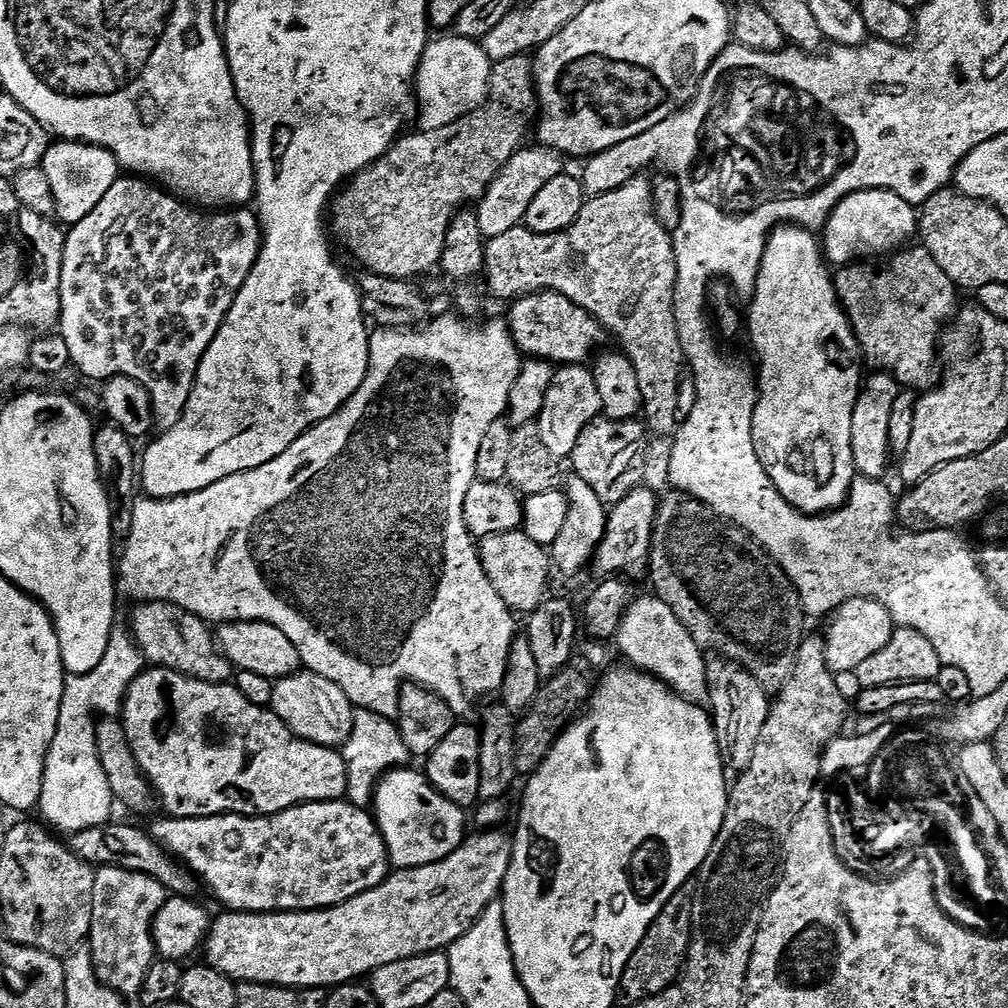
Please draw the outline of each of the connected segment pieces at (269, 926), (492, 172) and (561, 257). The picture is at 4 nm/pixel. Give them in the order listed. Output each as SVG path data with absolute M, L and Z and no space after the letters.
M480 830L477 836L469 835L459 848L430 866L393 871L378 886L332 908L310 912L221 911L221 916L211 921L206 937L207 963L233 982L331 990L371 977L382 966L390 966L390 962L447 950L472 929L477 918L501 895L512 861L512 840L492 831L496 830Z
M520 53L495 61L488 83L487 102L478 110L438 130L416 130L413 136L401 135L381 160L351 177L347 187L335 197L336 236L344 243L345 250L360 263L361 269L387 279L411 281L414 278L412 276L420 276L432 267L435 269L442 258L453 216L462 206L477 203L484 197L484 191L492 185L506 162L510 162L514 153L523 147L537 110L531 59Z
M641 174L635 176L630 182L626 182L620 189L614 190L612 193L602 194L601 196L593 196L585 199L582 210L578 214L578 218L574 218L574 222L564 232L555 232L554 234L534 234L529 228L523 226L514 230L506 230L506 234L498 234L491 237L487 241L484 249L484 266L483 271L488 274L488 288L500 300L515 301L521 296L531 296L537 292L557 292L559 296L570 298L570 302L574 302L578 306L582 306L582 310L586 310L591 316L600 323L601 329L605 333L608 332L617 340L619 351L628 357L628 361L634 366L634 370L638 374L638 386L642 390L642 416L647 429L662 435L671 437L678 427L678 410L680 408L680 375L685 375L686 363L679 344L678 330L675 326L675 280L676 280L676 264L675 252L672 245L671 231L664 228L662 221L657 219L655 206L653 204L653 181L647 180L647 175Z

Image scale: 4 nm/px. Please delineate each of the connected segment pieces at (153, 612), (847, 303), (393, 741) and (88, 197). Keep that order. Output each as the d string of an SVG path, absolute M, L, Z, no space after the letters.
M161 600L140 602L135 607L132 612L131 639L149 665L169 668L192 680L211 684L226 684L233 679L233 666L223 656L214 641L213 629L205 621L178 606L163 604Z
M922 246L911 248L883 262L843 265L834 279L836 295L867 363L869 360L873 369L892 374L901 387L921 391L929 389L933 383L942 322L956 300L958 289L929 252Z
M356 708L352 714L352 733L342 745L342 755L348 764L346 799L355 808L367 809L373 803L376 786L382 777L410 760L406 742L402 742L399 727L389 717L379 716L365 708Z
M83 142L53 143L44 155L42 169L53 191L55 215L68 226L82 222L86 214L93 212L98 202L106 198L106 190L110 190L118 179L118 165L112 153L105 148L97 148L95 144Z

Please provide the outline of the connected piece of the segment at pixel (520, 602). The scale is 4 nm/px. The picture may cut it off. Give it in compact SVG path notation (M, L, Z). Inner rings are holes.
M523 530L514 532L504 532L498 537L498 544L505 548L504 552L504 568L496 568L496 556L492 553L493 541L488 538L481 539L478 544L480 561L486 570L486 574L490 578L490 582L494 586L494 590L498 590L498 594L506 602L506 606L511 608L513 613L531 614L540 604L543 604L548 592L548 564L550 568L550 556L546 551L545 545L534 542Z

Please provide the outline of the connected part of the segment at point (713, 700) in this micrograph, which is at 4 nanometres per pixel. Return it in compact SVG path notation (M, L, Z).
M727 658L709 659L708 699L710 715L716 726L716 741L720 747L720 757L724 759L725 769L739 774L752 765L754 746L758 746L758 734L766 726L770 701L769 693L752 677L741 664Z

